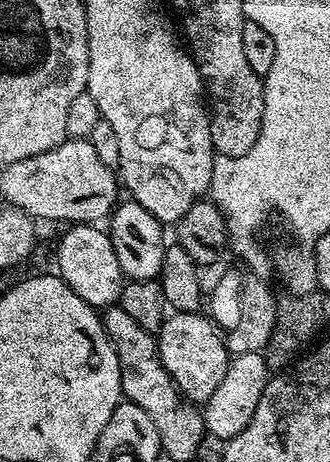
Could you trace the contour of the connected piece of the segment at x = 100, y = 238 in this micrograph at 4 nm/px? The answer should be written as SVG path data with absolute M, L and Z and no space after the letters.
M89 223L68 226L67 232L59 239L59 268L57 268L59 278L69 285L69 289L73 289L73 293L77 293L77 297L81 297L81 301L85 301L96 309L116 306L125 282L121 265L117 265L117 253L113 253L113 241L110 234L104 228L102 231L101 228L102 226Z

